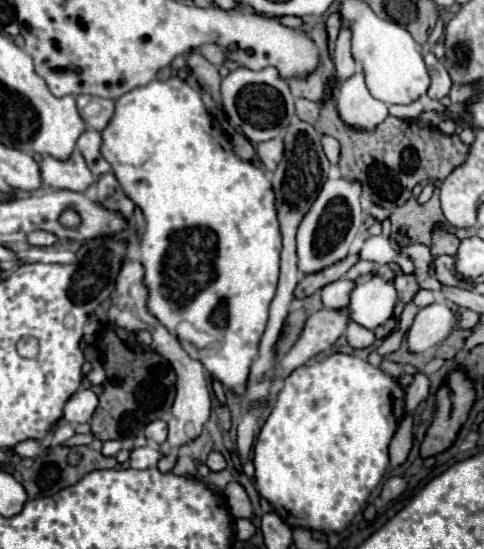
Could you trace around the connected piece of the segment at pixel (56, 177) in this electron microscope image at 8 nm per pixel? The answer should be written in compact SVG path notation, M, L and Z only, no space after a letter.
M74 151L68 161L46 157L40 163L40 175L42 183L52 189L68 189L78 193L84 193L96 181L80 151Z

